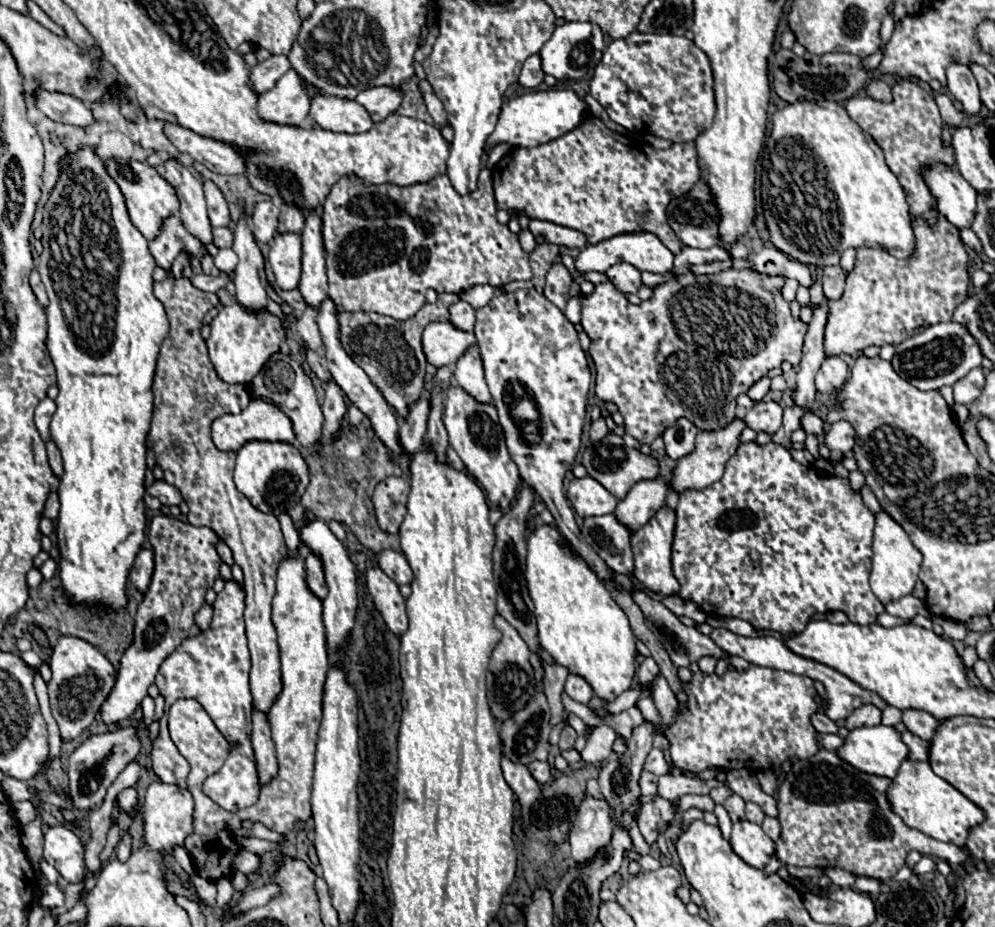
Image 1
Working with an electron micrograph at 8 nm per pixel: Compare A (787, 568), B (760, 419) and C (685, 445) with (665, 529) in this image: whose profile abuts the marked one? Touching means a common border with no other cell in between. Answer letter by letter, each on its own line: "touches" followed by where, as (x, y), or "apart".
A: touches (671, 554)
B: apart
C: apart

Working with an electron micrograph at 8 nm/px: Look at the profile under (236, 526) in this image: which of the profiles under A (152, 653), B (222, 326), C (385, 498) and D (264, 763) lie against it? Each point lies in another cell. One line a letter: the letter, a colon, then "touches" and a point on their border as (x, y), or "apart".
A: touches (205, 526)
B: touches (216, 372)
C: apart
D: touches (260, 709)

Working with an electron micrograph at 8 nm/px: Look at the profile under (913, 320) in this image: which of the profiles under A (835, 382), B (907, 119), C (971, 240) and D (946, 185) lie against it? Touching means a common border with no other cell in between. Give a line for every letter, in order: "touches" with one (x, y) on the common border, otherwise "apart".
A: touches (835, 355)
B: touches (926, 224)
C: touches (961, 239)
D: touches (949, 221)

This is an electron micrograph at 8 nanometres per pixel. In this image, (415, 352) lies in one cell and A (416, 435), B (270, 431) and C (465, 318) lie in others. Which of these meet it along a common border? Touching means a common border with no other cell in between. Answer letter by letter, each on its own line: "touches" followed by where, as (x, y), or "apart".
A: touches (412, 406)
B: apart
C: touches (449, 307)

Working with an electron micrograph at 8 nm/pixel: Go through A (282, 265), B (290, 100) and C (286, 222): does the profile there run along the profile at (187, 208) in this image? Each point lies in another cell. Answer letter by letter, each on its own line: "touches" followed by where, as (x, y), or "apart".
A: apart
B: apart
C: apart

